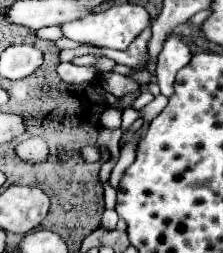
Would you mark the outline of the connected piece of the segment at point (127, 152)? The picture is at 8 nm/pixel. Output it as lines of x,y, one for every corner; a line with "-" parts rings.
138,138
138,140
134,140
134,142
124,145
120,149
119,160
112,170
109,180
113,188
117,189
122,176
125,174
128,167
133,163
136,154
136,146
139,140
140,138

